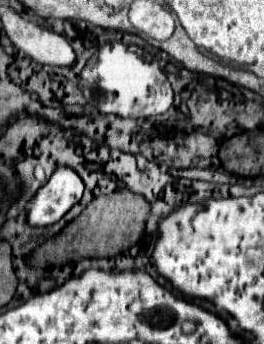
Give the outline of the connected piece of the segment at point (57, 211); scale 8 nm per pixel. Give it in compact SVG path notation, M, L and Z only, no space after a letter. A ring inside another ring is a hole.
M59 167L33 197L27 221L33 227L57 223L75 203L79 203L83 189L83 181L73 169Z

